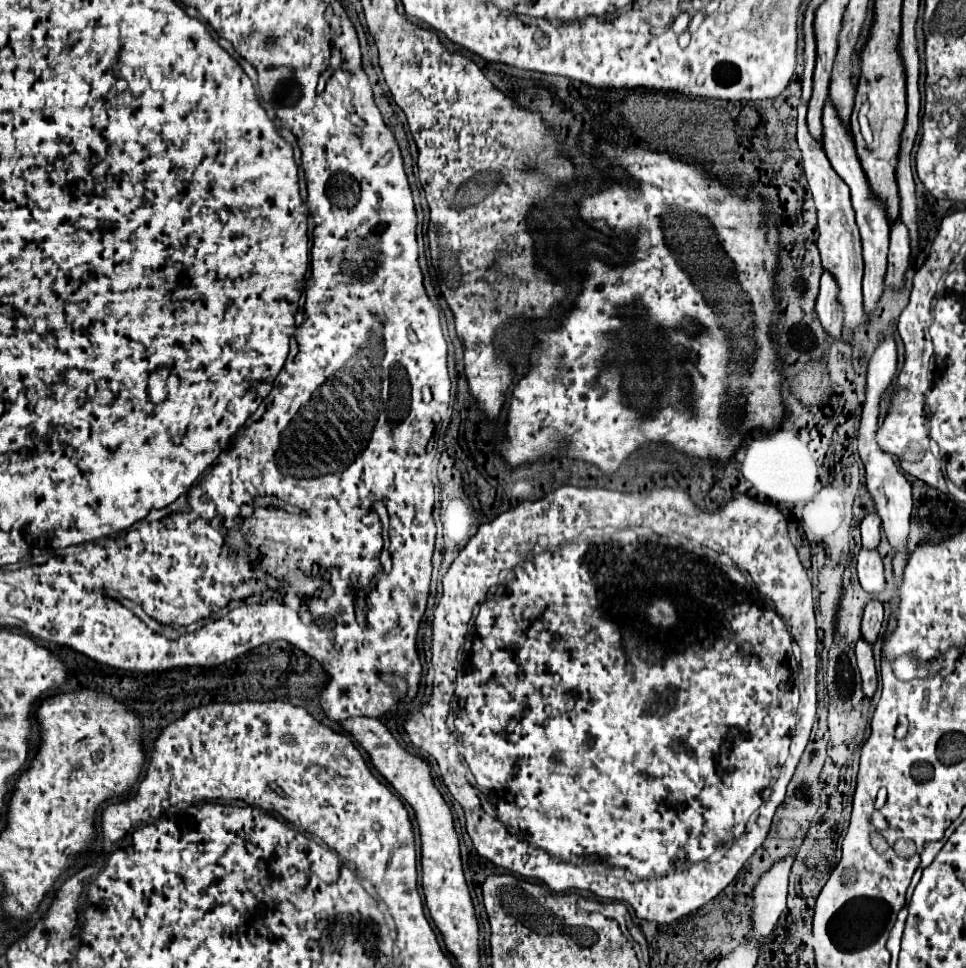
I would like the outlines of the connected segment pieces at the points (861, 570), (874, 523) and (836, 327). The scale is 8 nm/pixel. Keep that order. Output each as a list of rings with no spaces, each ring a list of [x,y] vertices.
[[[862,549],[858,553],[858,579],[860,579],[860,585],[872,595],[884,589],[886,579],[884,579],[884,567],[878,551]]]
[[[876,511],[868,513],[862,519],[862,545],[868,549],[876,549],[880,543],[880,515]]]
[[[824,271],[822,281],[820,281],[820,295],[818,295],[818,301],[816,301],[816,313],[820,317],[822,327],[832,337],[840,337],[842,319],[844,319],[844,309],[840,307],[840,301],[836,299],[838,289],[840,287],[836,287],[836,279],[832,279],[832,273]]]

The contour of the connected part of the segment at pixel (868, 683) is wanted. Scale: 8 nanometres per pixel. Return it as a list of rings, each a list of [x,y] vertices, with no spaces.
[[[858,639],[856,643],[856,659],[858,659],[858,669],[862,675],[862,689],[866,693],[866,697],[872,697],[876,691],[876,665],[874,665],[874,657],[872,657],[872,645],[866,639]]]

